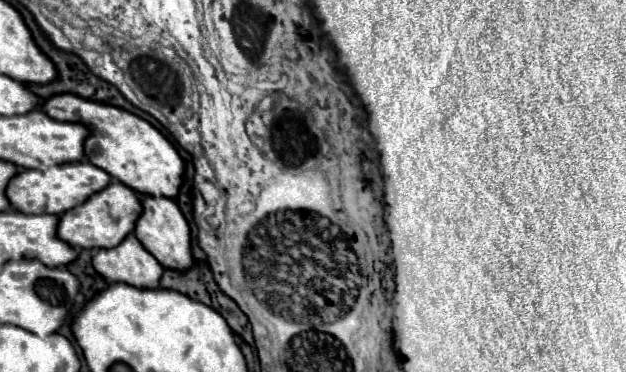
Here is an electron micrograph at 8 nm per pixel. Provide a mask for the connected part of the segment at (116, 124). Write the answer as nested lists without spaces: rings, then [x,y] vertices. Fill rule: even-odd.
[[[54,96],[54,100],[42,104],[42,110],[54,120],[86,124],[92,132],[86,140],[86,158],[94,166],[118,178],[122,184],[144,196],[178,196],[184,160],[180,158],[178,150],[146,120],[108,104],[86,104],[86,100],[78,100],[78,96]]]

